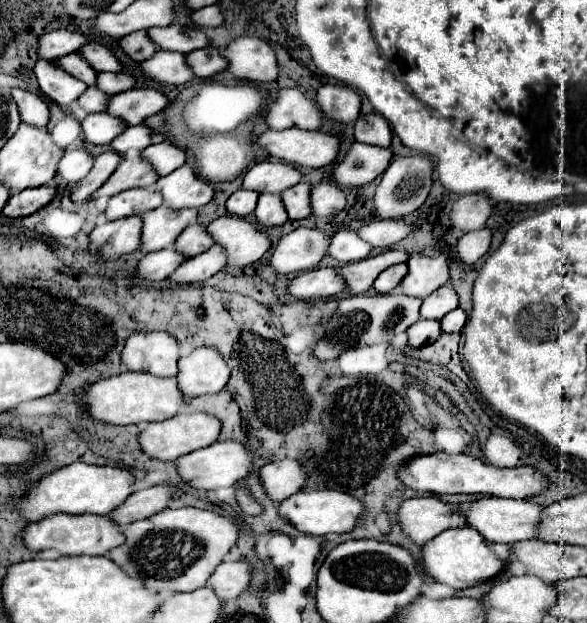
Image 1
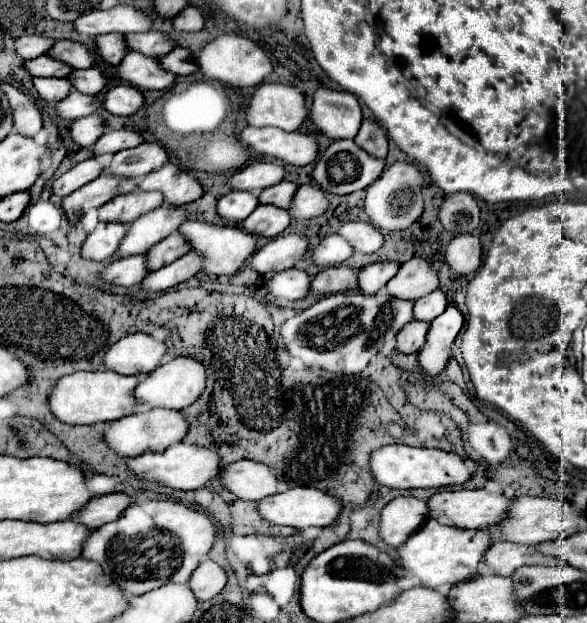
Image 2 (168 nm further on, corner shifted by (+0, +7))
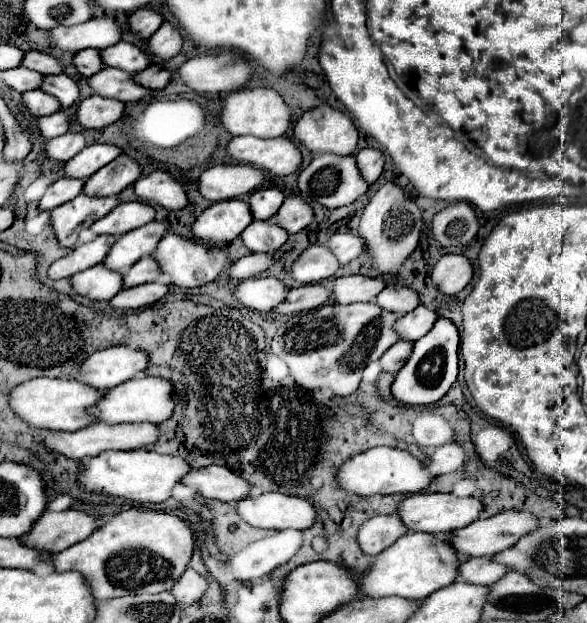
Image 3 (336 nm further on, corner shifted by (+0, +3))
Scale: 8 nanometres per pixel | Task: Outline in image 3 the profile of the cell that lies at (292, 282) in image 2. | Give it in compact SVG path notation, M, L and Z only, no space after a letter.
M247 278L241 280L235 290L233 290L235 300L249 308L249 310L259 310L259 312L269 312L273 310L277 304L283 302L283 298L287 296L287 288L275 280L275 278Z

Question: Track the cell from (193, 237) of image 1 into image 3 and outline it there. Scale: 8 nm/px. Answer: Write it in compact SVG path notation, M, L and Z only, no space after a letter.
M147 256L147 258L141 258L123 274L123 288L133 288L155 280L159 280L159 264L151 256Z

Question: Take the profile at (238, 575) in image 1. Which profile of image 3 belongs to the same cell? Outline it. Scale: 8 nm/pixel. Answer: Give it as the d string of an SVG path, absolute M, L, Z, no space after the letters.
M187 568L183 576L175 582L175 588L171 588L171 594L179 600L179 604L193 604L199 596L203 596L207 588L207 580L199 576L193 568Z

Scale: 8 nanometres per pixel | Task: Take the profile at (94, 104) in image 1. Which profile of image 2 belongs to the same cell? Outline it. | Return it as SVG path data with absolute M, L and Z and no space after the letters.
M71 90L69 96L57 104L57 114L59 118L65 118L65 120L77 120L77 118L93 114L97 106L99 106L97 96L83 96Z

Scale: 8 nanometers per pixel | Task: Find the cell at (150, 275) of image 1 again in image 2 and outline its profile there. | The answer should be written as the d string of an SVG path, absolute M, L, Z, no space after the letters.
M129 256L129 258L121 258L111 262L105 270L103 270L103 278L105 282L117 284L117 286L137 286L141 284L141 280L145 280L145 276L151 270L147 268L147 256Z

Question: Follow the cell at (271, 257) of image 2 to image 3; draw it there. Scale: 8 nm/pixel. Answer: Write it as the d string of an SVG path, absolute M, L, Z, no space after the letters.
M249 254L249 256L243 256L239 258L237 262L233 262L227 270L227 274L231 278L237 278L237 280L245 280L245 278L251 278L251 276L257 276L259 272L267 270L269 266L273 264L273 258L271 254Z

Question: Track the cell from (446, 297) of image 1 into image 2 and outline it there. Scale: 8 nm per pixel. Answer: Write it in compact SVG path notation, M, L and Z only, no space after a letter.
M437 288L435 292L423 296L423 298L419 298L419 300L415 302L413 318L415 318L415 320L427 320L427 322L431 322L431 320L437 318L447 306L449 306L449 300L447 300L445 292Z

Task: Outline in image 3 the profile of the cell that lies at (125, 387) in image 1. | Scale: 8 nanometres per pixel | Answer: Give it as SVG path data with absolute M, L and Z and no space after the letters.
M33 378L23 384L17 384L9 392L9 406L11 410L29 426L39 428L39 430L65 430L65 432L75 432L95 420L87 414L87 408L93 406L103 398L103 392L79 384L77 380L61 380L61 378Z

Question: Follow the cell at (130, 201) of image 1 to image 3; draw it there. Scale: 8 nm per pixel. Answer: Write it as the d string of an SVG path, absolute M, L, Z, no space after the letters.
M121 202L117 208L113 208L107 216L97 220L91 230L101 236L101 234L111 234L111 236L121 236L129 230L141 228L147 222L155 218L155 210L149 204L143 202Z

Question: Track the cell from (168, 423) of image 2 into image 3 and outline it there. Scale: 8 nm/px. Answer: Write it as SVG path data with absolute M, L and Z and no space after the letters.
M93 422L77 432L53 432L47 434L43 438L43 446L49 452L55 454L63 454L65 458L71 460L83 460L83 458L93 458L99 456L101 452L107 450L135 450L135 448L143 448L145 444L151 444L157 440L157 426L155 424L103 424L103 422Z

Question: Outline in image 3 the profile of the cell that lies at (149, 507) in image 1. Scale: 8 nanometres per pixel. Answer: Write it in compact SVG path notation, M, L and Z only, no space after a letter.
M77 510L41 514L21 540L47 554L57 554L79 540L85 540L99 526L99 518Z

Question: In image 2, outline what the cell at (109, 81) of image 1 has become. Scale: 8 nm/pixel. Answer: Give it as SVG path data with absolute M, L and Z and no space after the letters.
M89 68L89 70L73 70L69 82L83 94L99 94L105 88L107 78L101 70Z

